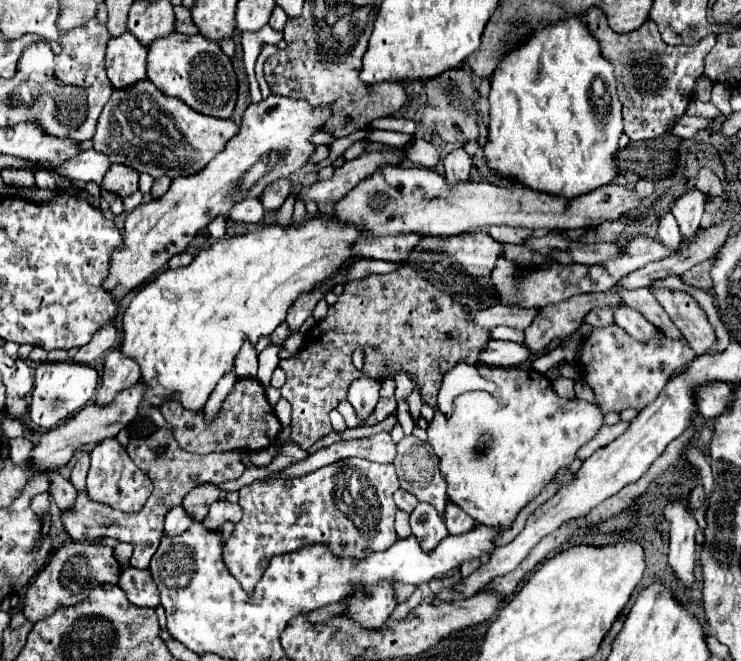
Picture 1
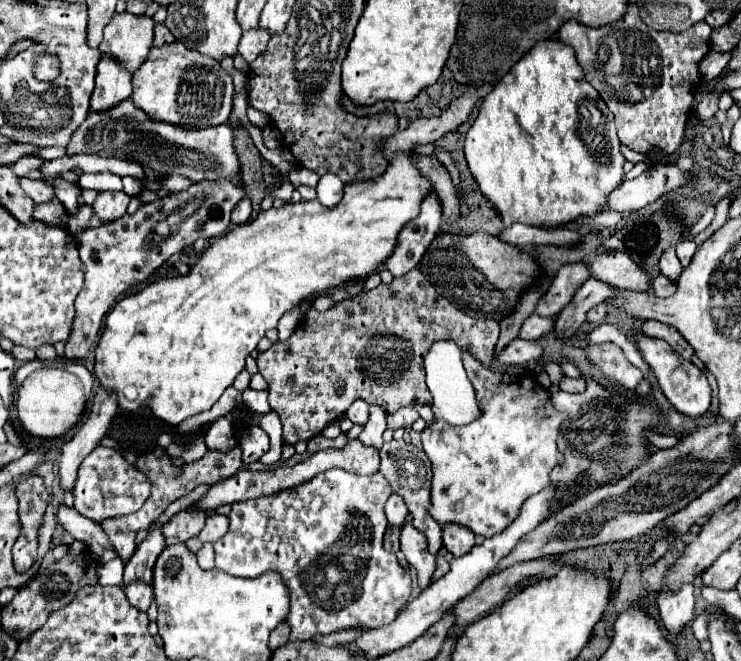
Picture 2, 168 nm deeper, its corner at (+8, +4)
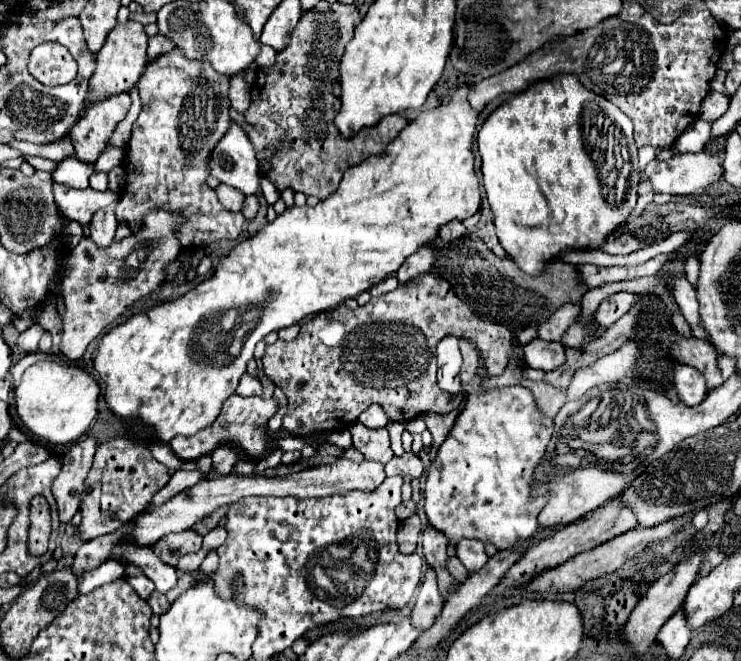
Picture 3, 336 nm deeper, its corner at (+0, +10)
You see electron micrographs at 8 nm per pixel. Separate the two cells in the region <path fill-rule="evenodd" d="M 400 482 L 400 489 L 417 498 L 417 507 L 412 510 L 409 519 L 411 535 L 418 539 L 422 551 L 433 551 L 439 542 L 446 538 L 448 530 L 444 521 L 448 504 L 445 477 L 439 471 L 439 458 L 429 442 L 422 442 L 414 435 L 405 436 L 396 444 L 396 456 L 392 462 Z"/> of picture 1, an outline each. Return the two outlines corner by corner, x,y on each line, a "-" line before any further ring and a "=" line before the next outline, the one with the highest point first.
414,435
405,436
396,444
396,456
392,462
400,482
400,489
413,494
418,502
425,502
435,507
439,516
444,517
448,504
445,477
439,471
439,458
429,442
422,442
=
418,502
417,507
412,510
409,525
411,535
418,539
422,551
433,551
448,535
444,517
439,516
435,507
425,502

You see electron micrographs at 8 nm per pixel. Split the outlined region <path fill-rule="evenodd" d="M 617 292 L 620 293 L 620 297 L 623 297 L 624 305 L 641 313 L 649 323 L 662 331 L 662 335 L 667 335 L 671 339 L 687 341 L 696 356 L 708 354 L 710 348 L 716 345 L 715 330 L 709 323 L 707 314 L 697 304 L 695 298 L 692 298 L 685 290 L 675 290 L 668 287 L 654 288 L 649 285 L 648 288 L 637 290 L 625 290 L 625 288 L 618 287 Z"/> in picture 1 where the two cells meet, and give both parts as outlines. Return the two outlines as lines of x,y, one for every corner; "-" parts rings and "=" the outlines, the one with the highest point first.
649,285
648,290
682,332
684,340
694,350
696,356
708,354
710,348
717,343
716,334
707,319
707,314
697,304
695,298
685,290
668,287
654,288
=
618,287
617,292
620,293
620,297
623,297
624,305
641,313
649,323
662,331
662,335
667,335
671,339
684,340
682,332
673,324
663,306
657,302
648,288
625,290
625,288

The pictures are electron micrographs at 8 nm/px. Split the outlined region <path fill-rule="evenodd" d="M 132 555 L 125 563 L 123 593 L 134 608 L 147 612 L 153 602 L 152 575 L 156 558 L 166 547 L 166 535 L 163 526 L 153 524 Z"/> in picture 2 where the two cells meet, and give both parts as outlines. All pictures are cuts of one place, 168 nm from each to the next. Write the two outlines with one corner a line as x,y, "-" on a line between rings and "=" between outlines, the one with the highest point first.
153,524
132,555
131,560
125,563
124,583
142,580
147,584
152,583
153,568
160,551
166,547
166,535
163,526
=
136,580
128,583
122,583
123,593
126,594
129,603
134,608
147,612
150,604
153,602
154,595
152,585

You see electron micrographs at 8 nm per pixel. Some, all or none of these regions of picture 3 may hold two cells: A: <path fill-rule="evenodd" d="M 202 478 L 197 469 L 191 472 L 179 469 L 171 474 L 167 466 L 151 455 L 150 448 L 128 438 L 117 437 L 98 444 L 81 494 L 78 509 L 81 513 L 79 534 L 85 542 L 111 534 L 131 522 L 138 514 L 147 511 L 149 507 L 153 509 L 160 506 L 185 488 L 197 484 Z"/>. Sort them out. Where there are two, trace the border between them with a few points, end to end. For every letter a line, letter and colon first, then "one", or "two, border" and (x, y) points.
A: two, border (172, 474), (168, 481), (154, 495), (150, 506)

